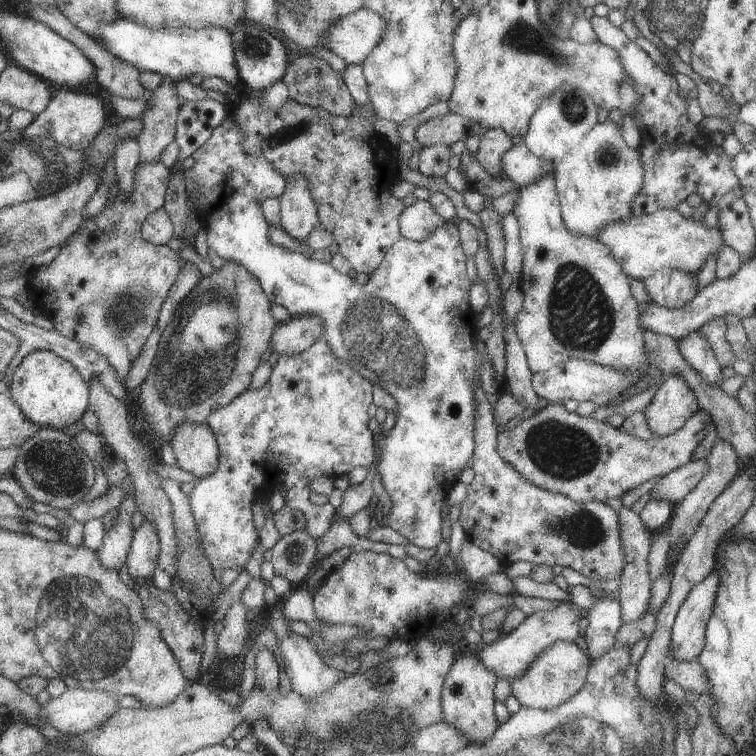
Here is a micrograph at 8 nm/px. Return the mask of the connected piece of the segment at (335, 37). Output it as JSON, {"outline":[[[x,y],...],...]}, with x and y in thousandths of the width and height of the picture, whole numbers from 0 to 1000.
{"outline":[[[478,11],[440,26],[427,48],[429,62],[455,83],[478,85],[509,41],[512,29],[493,13]]]}

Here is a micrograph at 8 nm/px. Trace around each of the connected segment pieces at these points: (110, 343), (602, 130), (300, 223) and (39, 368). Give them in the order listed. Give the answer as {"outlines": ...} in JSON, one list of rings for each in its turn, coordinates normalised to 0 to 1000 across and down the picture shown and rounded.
{"outlines":[[[[213,213],[194,217],[183,214],[176,228],[176,254],[171,259],[155,254],[124,288],[112,287],[101,307],[81,321],[70,344],[41,357],[36,364],[38,390],[57,409],[74,439],[139,471],[142,481],[152,489],[157,508],[165,505],[171,484],[206,433],[213,401],[221,394],[239,354],[245,352],[245,344],[238,341],[235,331],[221,324],[197,323],[185,311],[187,295],[198,280],[217,269],[224,230],[225,225]]],[[[803,157],[790,161],[783,172],[762,189],[745,209],[730,214],[731,234],[735,239],[735,250],[739,254],[741,283],[747,302],[761,312],[771,310],[787,315],[798,299],[819,291],[829,291],[835,284],[837,262],[847,254],[851,246],[852,217],[848,213],[844,194],[835,196],[827,190],[823,177],[823,167]]],[[[401,230],[377,239],[369,266],[369,298],[382,315],[402,319],[422,298],[419,274]]],[[[49,462],[32,471],[19,487],[9,512],[15,529],[30,550],[49,563],[83,570],[83,566],[106,556],[115,540],[118,521],[106,492],[90,476],[67,464]]]]}

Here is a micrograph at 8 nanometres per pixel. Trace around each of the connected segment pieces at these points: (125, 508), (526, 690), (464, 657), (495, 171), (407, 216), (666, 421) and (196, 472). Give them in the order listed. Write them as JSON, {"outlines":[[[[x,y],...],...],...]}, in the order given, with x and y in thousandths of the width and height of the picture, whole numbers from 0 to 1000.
{"outlines":[[[[175,642],[173,651],[160,661],[153,672],[152,693],[139,701],[134,721],[127,728],[127,734],[139,751],[155,755],[165,746],[177,702],[173,694],[173,683],[176,683],[179,673]]],[[[737,847],[721,857],[687,899],[673,899],[677,919],[689,935],[729,939],[745,931],[772,907],[778,892],[778,868],[759,849]]],[[[631,861],[607,862],[603,876],[589,894],[587,910],[583,910],[585,954],[604,963],[610,971],[615,971],[620,976],[620,983],[644,979],[657,963],[657,954],[652,944],[652,929],[655,929],[652,907],[657,901],[652,886],[642,884],[631,873]]],[[[663,169],[639,171],[635,179],[627,204],[630,213],[647,233],[668,234],[663,225],[663,206],[676,196],[676,181]]],[[[552,263],[530,279],[530,296],[534,299],[530,306],[532,313],[558,319],[575,304],[575,299],[585,296],[585,291],[574,286],[566,266]]],[[[898,497],[876,499],[851,548],[862,574],[882,577],[905,563],[925,540],[915,513]]],[[[234,561],[234,571],[229,571],[224,589],[221,604],[225,610],[258,632],[271,632],[287,622],[291,595],[272,561]]]]}

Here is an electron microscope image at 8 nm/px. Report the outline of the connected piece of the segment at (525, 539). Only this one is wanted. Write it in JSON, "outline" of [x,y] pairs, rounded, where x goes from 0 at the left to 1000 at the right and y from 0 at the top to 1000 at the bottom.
{"outline":[[[634,497],[626,500],[626,534],[631,534],[623,603],[627,630],[616,640],[616,656],[604,687],[615,713],[653,735],[665,750],[692,741],[737,755],[750,749],[784,770],[820,762],[825,746],[824,724],[819,687],[810,671],[795,663],[763,664],[746,653],[724,651],[700,640],[656,597],[657,565]]]}

